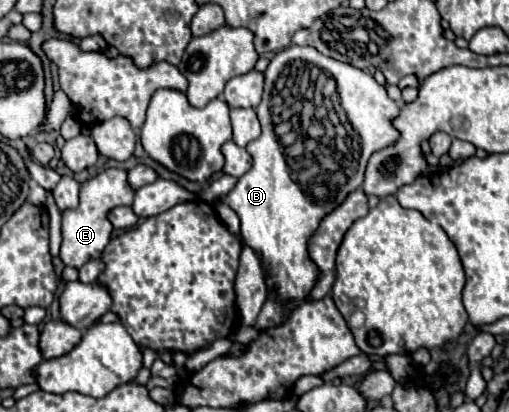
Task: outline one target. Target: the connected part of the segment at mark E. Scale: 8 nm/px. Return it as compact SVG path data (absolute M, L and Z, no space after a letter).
M108 169L82 183L80 205L76 209L62 213L60 259L64 261L64 265L80 269L86 261L100 257L104 247L110 243L110 233L112 233L112 223L108 221L106 213L116 205L132 205L132 193L134 191L128 189L126 183L126 171L122 169Z

